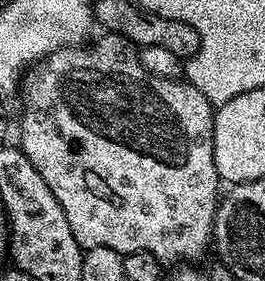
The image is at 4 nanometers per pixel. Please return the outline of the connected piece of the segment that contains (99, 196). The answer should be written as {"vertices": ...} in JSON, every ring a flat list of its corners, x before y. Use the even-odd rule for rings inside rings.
{"vertices":[[105,32,96,42,93,40,87,47,69,47,54,51,49,57,35,66,32,78,27,78,24,89,24,114,20,117,20,141,18,147,34,163,38,175,46,179,46,187,54,191,54,199,62,203,62,211,66,211,66,219,70,222,70,231,74,231,74,239,78,239,80,248,87,251,97,247,110,247,121,253,134,251,150,251,161,263,192,263,195,257,204,253,212,241,212,221,216,217,218,198,222,193,222,182,218,175,218,167,214,167,214,107,198,91,198,87,189,85,187,80,175,81,172,77,159,77,140,66,137,46,119,33]]}

